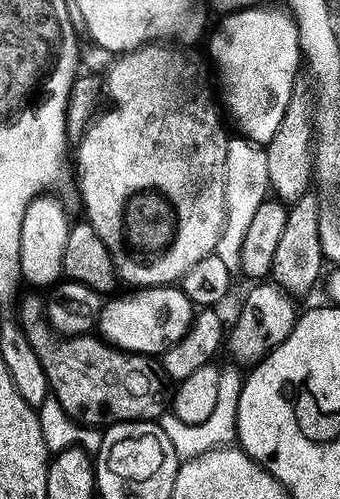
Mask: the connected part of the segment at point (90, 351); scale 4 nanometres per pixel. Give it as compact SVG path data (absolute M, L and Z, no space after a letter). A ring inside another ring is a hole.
M30 293L19 300L20 315L18 322L23 329L26 340L37 354L45 371L48 390L55 397L72 419L88 429L100 429L114 423L143 423L159 420L170 407L170 379L164 374L161 364L150 355L136 355L132 351L124 351L101 339L99 334L74 335L65 337L56 334L48 324L44 313L45 300L39 294Z

